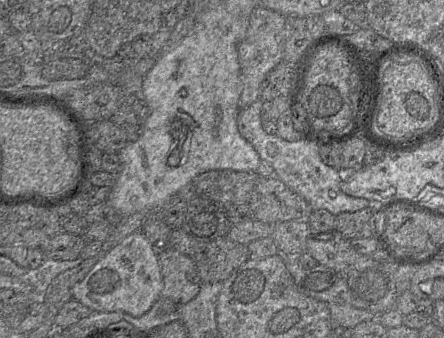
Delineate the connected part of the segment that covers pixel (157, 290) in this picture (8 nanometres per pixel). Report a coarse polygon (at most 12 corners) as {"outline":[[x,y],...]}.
{"outline":[[140,232],[108,245],[73,289],[92,311],[144,315],[159,255]]}

